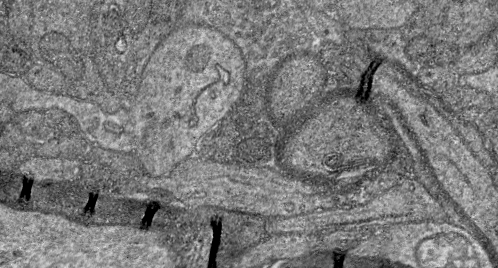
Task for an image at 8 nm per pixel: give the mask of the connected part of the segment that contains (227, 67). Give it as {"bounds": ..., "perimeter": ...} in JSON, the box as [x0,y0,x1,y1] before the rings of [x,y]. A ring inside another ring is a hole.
{"bounds":[123,24,246,177],"perimeter":[[[179,24],[172,32],[167,35],[156,47],[150,59],[148,60],[138,89],[138,93],[129,105],[123,105],[127,108],[131,118],[131,132],[135,138],[134,155],[140,162],[144,173],[151,177],[161,177],[170,173],[179,163],[195,154],[195,145],[198,140],[204,136],[214,125],[227,117],[240,102],[242,94],[246,88],[246,64],[238,46],[220,31],[196,24]]]}

